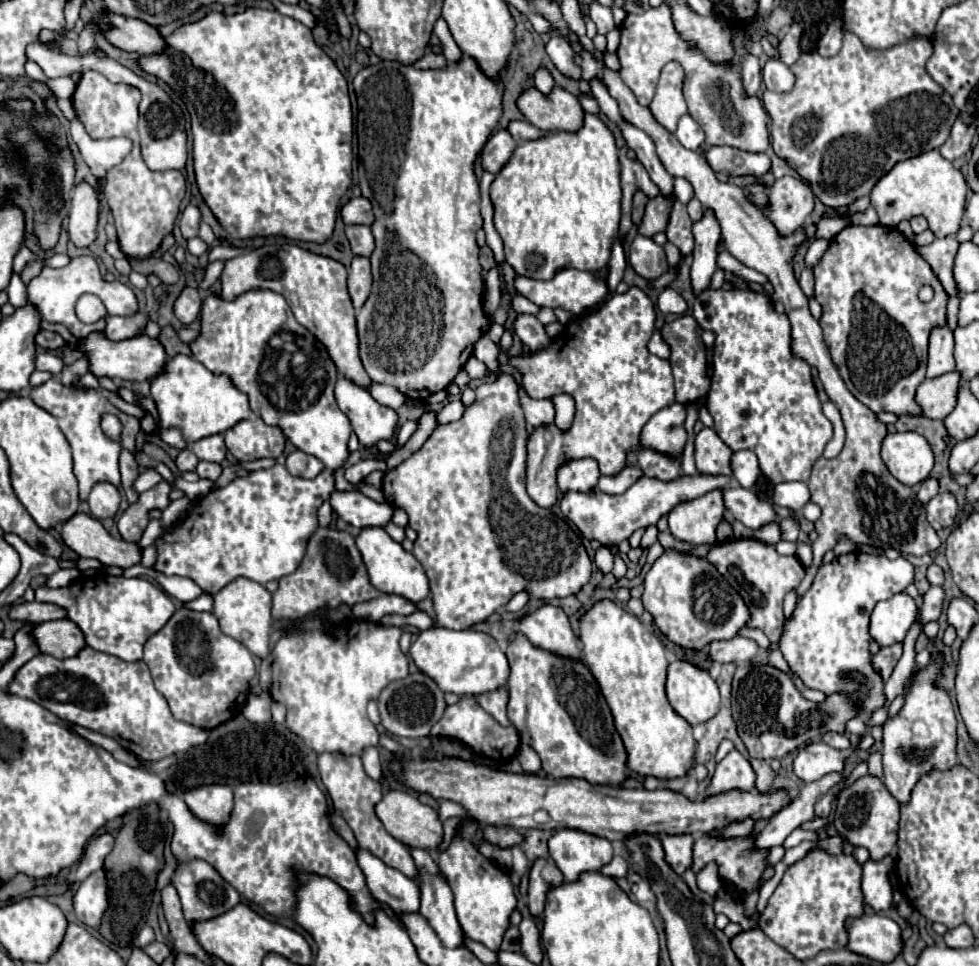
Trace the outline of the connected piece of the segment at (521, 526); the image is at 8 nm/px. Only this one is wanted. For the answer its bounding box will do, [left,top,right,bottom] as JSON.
[383,373,593,629]

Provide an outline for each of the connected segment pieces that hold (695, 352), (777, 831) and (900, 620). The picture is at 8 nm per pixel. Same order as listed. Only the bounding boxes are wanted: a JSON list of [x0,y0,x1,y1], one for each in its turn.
[[661,315,709,405],[753,773,843,849],[869,593,917,647]]

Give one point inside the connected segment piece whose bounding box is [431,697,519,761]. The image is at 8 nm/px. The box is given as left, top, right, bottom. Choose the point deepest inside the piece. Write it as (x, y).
(465, 721)

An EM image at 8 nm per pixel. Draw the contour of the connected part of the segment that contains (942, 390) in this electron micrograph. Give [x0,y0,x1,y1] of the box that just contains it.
[917,371,961,419]

